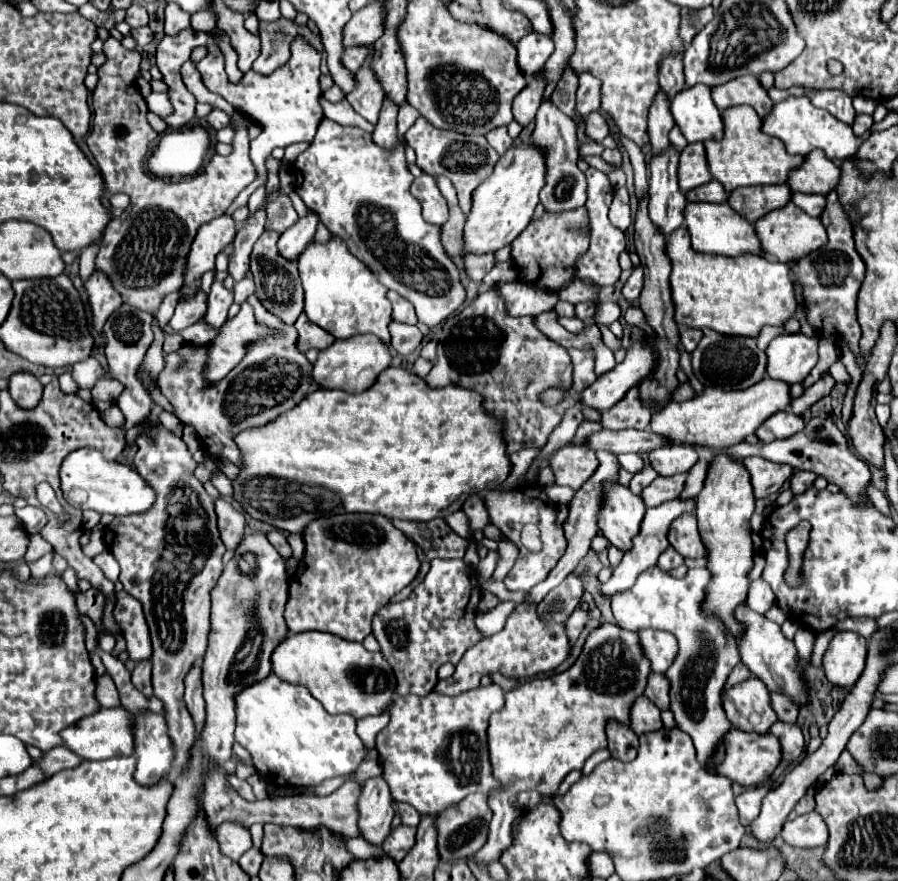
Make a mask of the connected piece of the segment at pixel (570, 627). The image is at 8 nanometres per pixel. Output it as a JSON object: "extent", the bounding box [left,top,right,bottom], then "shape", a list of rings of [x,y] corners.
{"extent":[566,609,587,647],"shape":[[[576,609],[566,622],[566,634],[573,647],[587,623],[587,611]]]}

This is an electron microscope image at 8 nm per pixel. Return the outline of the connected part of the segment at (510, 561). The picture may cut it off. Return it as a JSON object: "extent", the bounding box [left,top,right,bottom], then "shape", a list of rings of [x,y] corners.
{"extent":[492,539,518,581],"shape":[[[510,539],[500,541],[500,543],[498,543],[498,563],[496,563],[496,569],[494,569],[492,579],[494,579],[494,581],[502,581],[502,579],[506,577],[506,573],[512,569],[516,557],[518,557],[516,545],[514,545]]]}

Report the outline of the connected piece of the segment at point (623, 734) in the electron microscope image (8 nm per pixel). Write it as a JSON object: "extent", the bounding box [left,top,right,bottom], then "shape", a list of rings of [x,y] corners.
{"extent":[606,721,638,763],"shape":[[[610,721],[606,727],[606,735],[608,735],[608,749],[610,749],[612,757],[616,757],[624,763],[632,761],[636,757],[638,735],[628,725]]]}

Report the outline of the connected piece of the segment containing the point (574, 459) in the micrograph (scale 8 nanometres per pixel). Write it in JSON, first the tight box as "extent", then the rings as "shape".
{"extent":[550,447,598,491],"shape":[[[562,447],[550,459],[552,471],[556,475],[556,485],[568,485],[578,491],[598,469],[598,459],[592,449],[582,447]]]}

